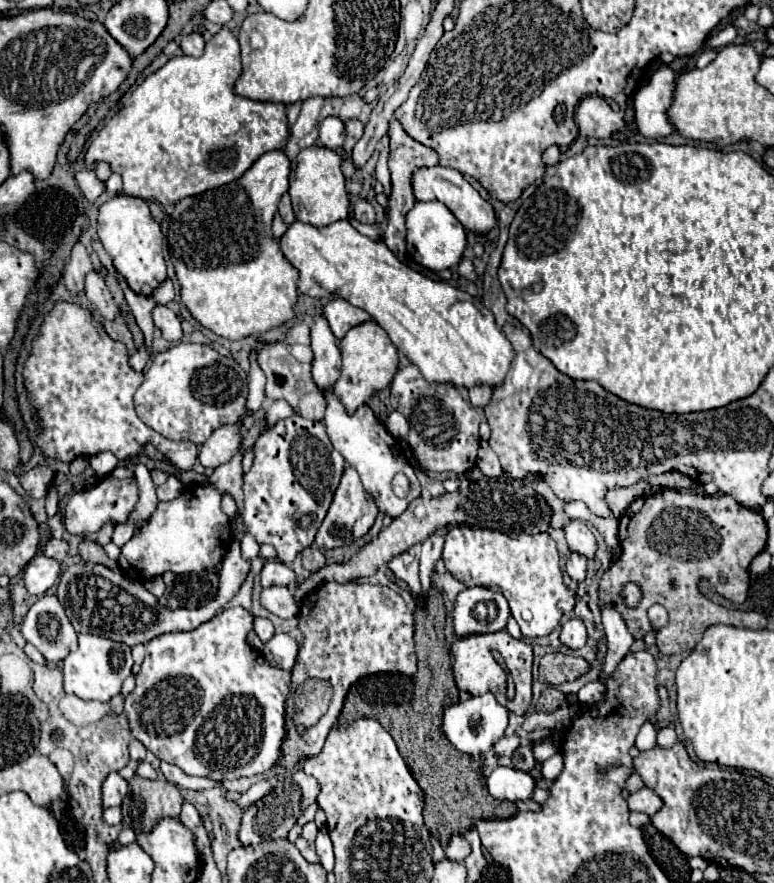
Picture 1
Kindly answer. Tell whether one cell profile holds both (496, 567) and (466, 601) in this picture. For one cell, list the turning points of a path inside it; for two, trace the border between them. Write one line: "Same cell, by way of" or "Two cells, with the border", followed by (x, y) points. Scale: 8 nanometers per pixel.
Two cells, with the border (467, 588), (485, 587), (502, 593), (508, 600), (511, 616)

